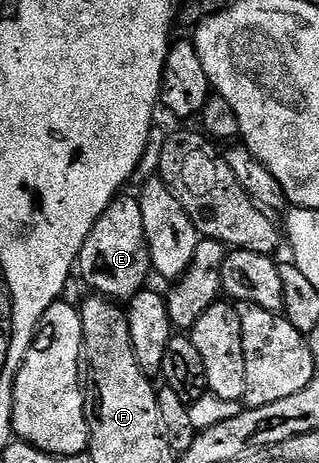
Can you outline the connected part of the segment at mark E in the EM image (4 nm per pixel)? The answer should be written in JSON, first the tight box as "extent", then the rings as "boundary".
{"extent":[77,194,153,301],"boundary":[[[120,194],[97,217],[89,237],[85,237],[85,245],[81,245],[77,264],[78,278],[84,279],[96,296],[112,301],[129,301],[148,286],[147,278],[153,275],[141,205],[134,194],[127,194]]]}

